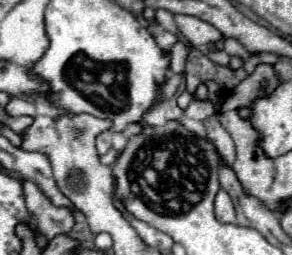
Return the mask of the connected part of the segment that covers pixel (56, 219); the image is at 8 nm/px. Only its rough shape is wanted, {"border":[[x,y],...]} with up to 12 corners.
{"border":[[22,181],[26,209],[40,235],[74,227],[72,211],[54,207],[32,181]]}

